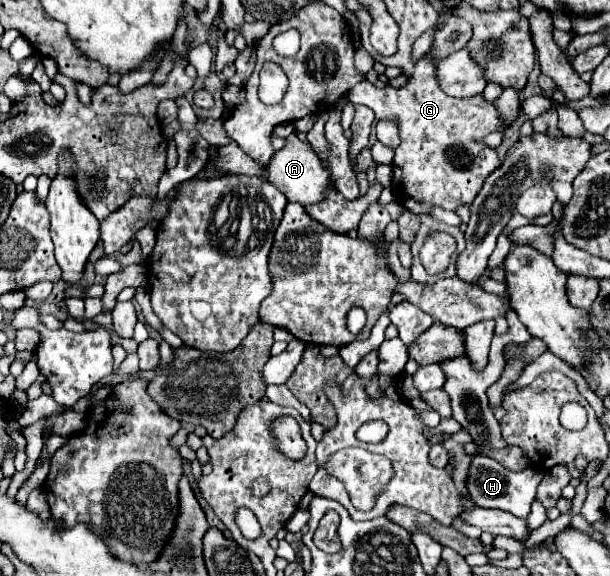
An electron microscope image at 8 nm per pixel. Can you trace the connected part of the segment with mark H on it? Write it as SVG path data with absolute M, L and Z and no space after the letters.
M482 453L472 455L472 463L468 469L468 481L466 481L466 489L472 497L472 501L478 507L494 507L494 509L502 509L508 513L514 513L516 517L526 519L530 513L530 505L536 497L536 487L542 481L544 473L540 469L528 467L524 471L510 471L504 465L500 465L498 461L494 461L492 457L486 457Z

